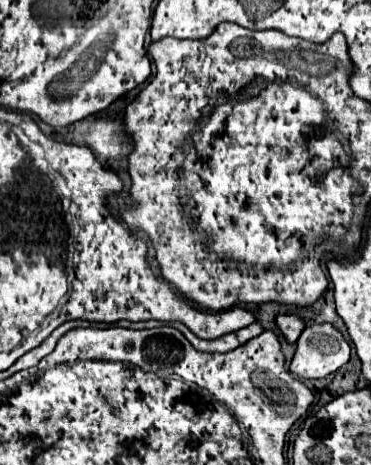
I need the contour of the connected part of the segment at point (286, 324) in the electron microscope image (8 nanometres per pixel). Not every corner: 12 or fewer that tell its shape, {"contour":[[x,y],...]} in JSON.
{"contour":[[290,314],[278,316],[276,324],[288,344],[296,344],[304,322]]}

